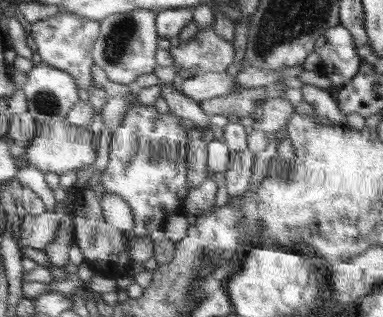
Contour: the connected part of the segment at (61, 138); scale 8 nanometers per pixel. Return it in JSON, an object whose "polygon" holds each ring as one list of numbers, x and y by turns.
{"polygon":[[65,119,62,121,44,123,39,125,42,134,35,132,27,143,26,157,23,162,43,172,52,171,55,174,63,174,70,169,91,168,96,159,96,150,92,146,92,133,86,125,72,125]]}

